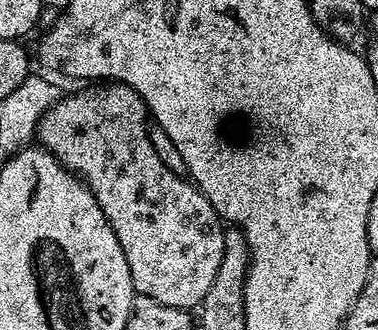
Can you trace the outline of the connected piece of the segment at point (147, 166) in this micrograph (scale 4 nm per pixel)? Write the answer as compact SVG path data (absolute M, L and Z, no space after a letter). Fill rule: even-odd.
M109 80L104 84L89 84L86 86L89 86L86 90L77 90L74 94L67 95L66 98L65 95L58 97L57 102L47 108L47 112L41 117L37 125L36 141L44 149L50 150L62 166L66 166L70 172L76 174L89 187L89 190L95 196L95 200L99 200L99 208L103 208L103 216L107 216L107 220L119 240L119 248L123 248L127 268L133 277L134 291L155 300L159 304L167 304L171 308L192 311L194 308L200 307L202 300L207 296L207 291L211 289L211 283L215 281L215 272L219 272L219 260L223 260L223 252L225 251L226 227L223 225L221 217L215 212L215 208L211 208L207 196L203 196L203 192L198 190L188 177L169 171L166 165L159 160L158 153L155 152L155 148L152 147L149 139L151 115L145 109L145 101L132 88L123 85L122 82Z

